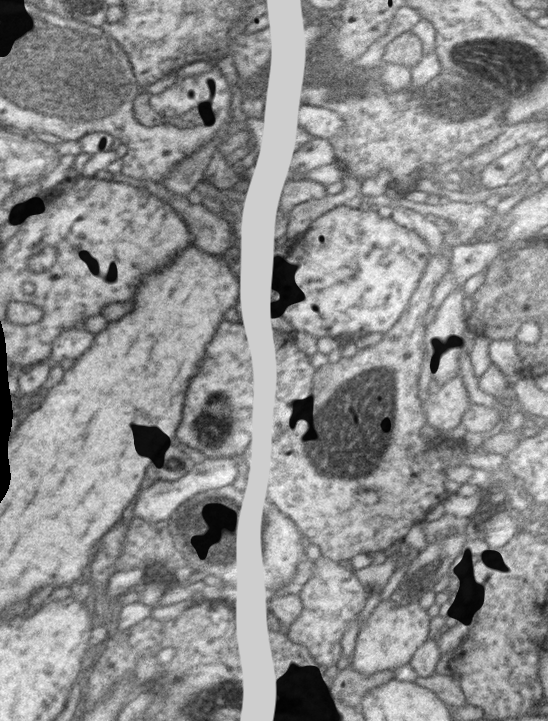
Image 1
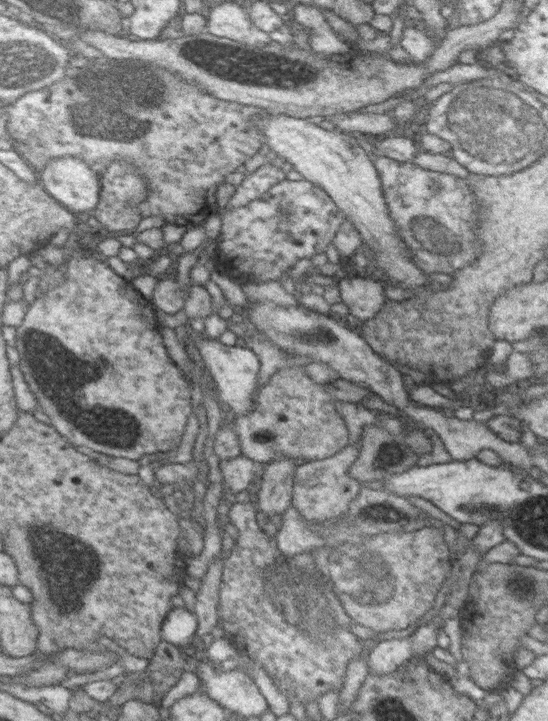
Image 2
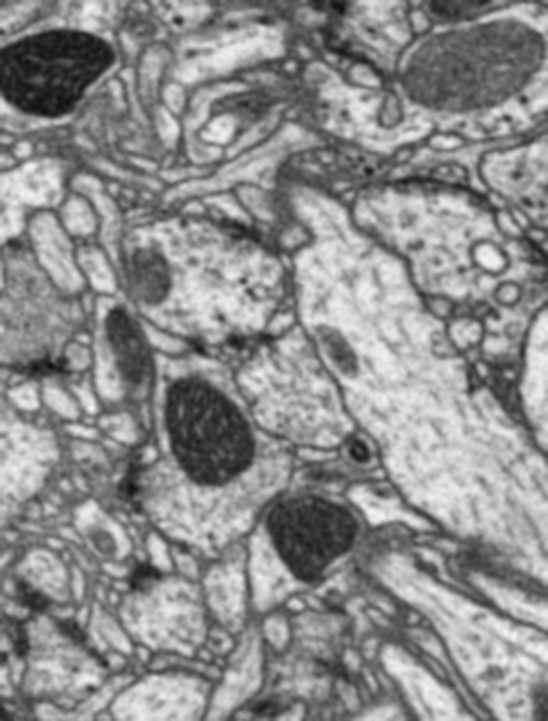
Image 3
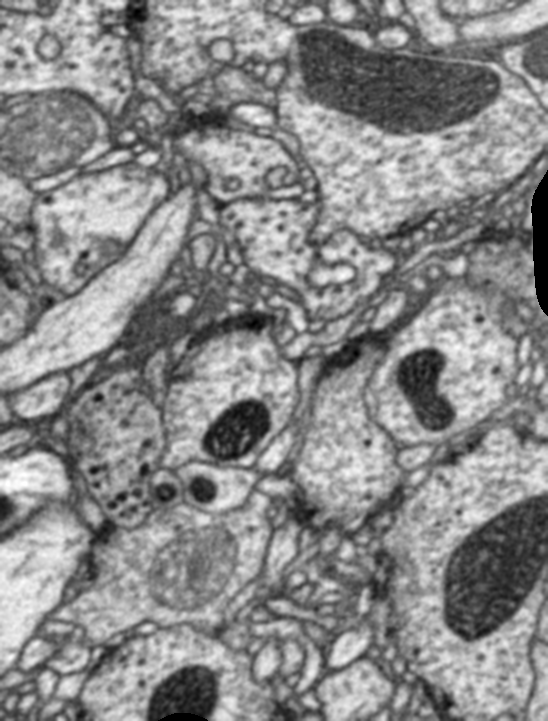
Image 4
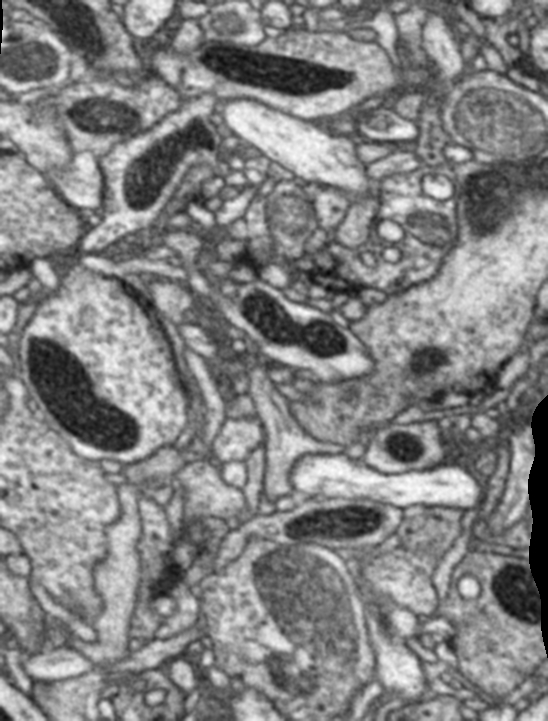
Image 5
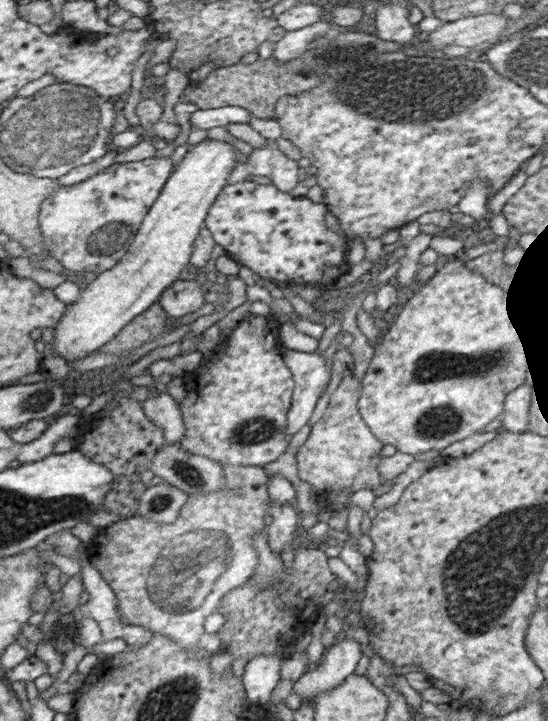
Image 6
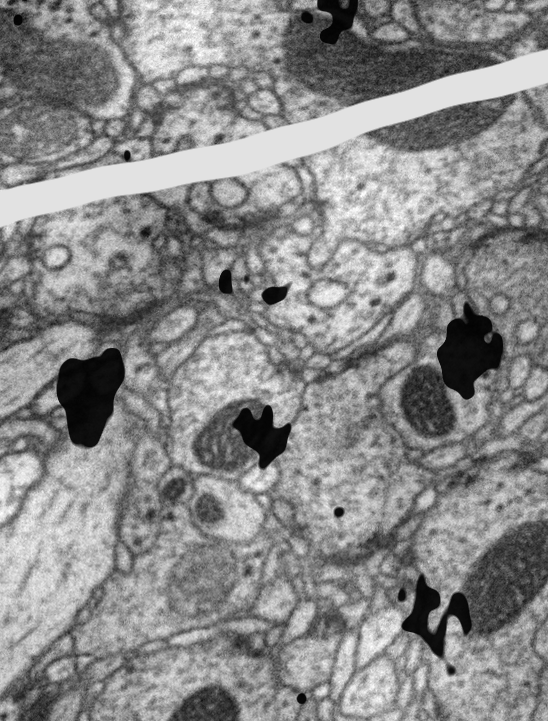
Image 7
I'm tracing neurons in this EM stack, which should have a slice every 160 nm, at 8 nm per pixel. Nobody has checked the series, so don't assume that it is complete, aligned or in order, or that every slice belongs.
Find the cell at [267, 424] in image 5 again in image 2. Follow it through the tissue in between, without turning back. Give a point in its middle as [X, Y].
[274, 497]

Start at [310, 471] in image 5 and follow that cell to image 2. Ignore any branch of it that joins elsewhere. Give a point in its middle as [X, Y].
[545, 524]

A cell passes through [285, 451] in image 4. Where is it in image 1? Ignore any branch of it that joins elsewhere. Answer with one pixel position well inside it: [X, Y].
[159, 503]

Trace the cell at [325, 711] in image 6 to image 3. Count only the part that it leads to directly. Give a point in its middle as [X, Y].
[163, 612]

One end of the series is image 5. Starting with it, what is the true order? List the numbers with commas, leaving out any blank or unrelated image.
5, 2, 6, 4, 7, 1, 3

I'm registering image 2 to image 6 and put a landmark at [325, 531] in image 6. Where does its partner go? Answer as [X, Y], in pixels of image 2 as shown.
[222, 531]

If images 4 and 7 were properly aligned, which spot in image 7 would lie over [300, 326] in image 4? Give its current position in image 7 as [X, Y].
[305, 344]

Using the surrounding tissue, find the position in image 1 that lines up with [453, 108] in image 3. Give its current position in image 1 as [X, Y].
[83, 107]

